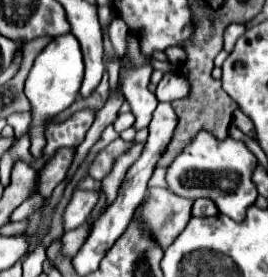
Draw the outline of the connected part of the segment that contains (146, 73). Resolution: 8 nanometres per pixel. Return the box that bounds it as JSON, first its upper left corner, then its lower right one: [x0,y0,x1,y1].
[119,57,159,129]

